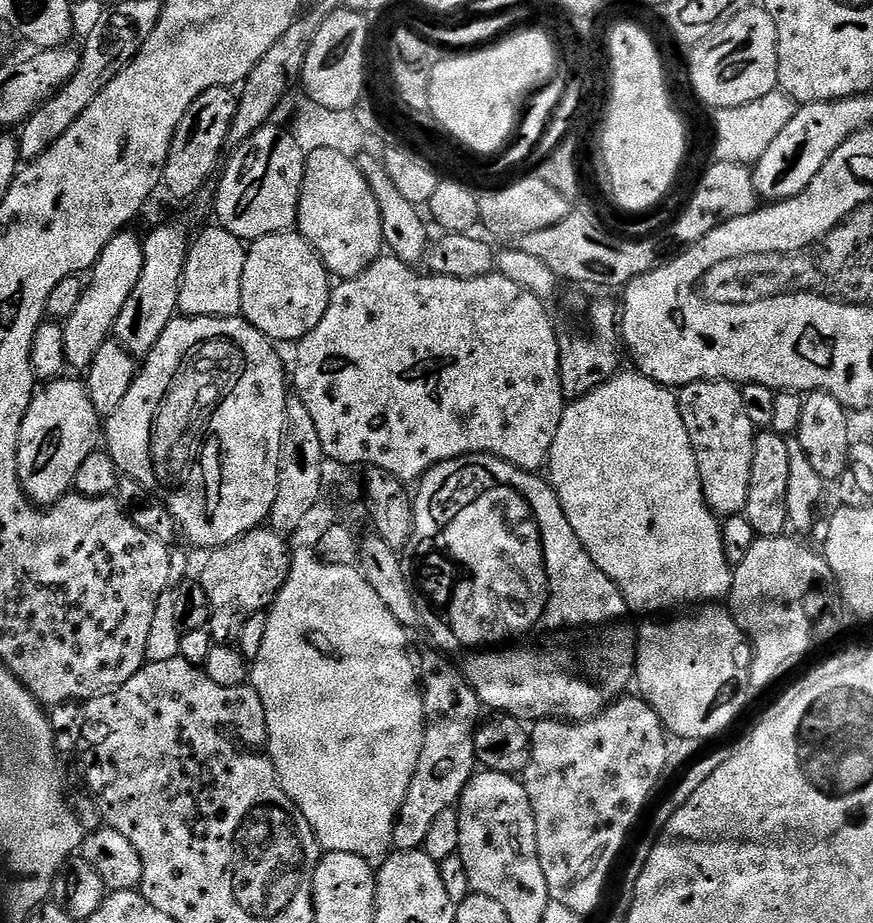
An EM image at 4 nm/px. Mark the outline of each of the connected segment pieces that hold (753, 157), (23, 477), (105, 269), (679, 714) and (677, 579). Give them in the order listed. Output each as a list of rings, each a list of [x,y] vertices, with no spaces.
[[[782,91],[762,94],[755,102],[746,102],[746,106],[718,108],[711,113],[712,124],[716,127],[716,160],[735,164],[755,165],[766,149],[778,138],[779,132],[790,123],[797,110],[797,103]]]
[[[68,379],[47,381],[33,395],[26,418],[22,418],[16,459],[18,478],[29,500],[37,506],[57,504],[73,491],[82,462],[97,451],[102,440],[102,417],[90,402],[87,383]]]
[[[132,230],[118,232],[114,238],[110,238],[106,250],[102,250],[90,270],[82,299],[74,314],[63,321],[69,369],[87,370],[94,362],[94,354],[98,354],[102,345],[109,343],[118,314],[122,314],[122,306],[126,306],[126,298],[130,298],[134,286],[138,286],[138,278],[142,278],[143,261],[144,245],[141,237],[136,237]]]
[[[700,606],[697,612],[692,612],[689,616],[680,616],[677,620],[672,620],[669,624],[648,624],[644,629],[639,629],[638,643],[636,646],[636,674],[634,677],[635,687],[639,695],[652,707],[654,714],[658,714],[660,721],[664,724],[664,729],[671,737],[682,740],[708,740],[716,737],[724,730],[728,729],[743,714],[744,707],[748,704],[748,699],[754,695],[754,689],[750,682],[750,670],[752,669],[752,646],[747,636],[741,630],[736,619],[732,617],[731,611],[720,609],[720,606]]]
[[[635,370],[621,371],[619,374],[606,381],[602,386],[590,390],[585,396],[577,396],[565,407],[562,422],[558,426],[556,447],[554,449],[554,464],[556,460],[556,480],[554,487],[556,496],[560,499],[562,510],[574,526],[574,534],[582,542],[582,546],[594,558],[598,570],[606,574],[618,586],[624,595],[624,600],[629,609],[635,612],[660,612],[663,608],[672,608],[675,604],[688,604],[691,600],[696,602],[720,602],[732,590],[733,565],[728,565],[728,556],[724,553],[724,536],[720,533],[721,521],[715,512],[708,507],[702,482],[698,474],[696,452],[690,446],[690,434],[686,434],[686,426],[682,422],[680,402],[677,393],[662,384],[655,384],[650,378],[640,375]]]

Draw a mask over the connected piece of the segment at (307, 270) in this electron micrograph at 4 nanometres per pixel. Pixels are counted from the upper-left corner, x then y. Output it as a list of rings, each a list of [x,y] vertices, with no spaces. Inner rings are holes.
[[[296,230],[275,232],[247,245],[240,311],[243,319],[249,320],[269,340],[299,342],[322,322],[333,287],[328,267],[321,262],[306,237]]]

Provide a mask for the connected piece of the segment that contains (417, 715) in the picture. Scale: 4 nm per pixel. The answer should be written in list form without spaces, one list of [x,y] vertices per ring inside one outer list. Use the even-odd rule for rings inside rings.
[[[312,550],[297,551],[293,555],[290,574],[267,613],[266,635],[258,649],[258,658],[250,664],[250,687],[258,694],[258,698],[262,698],[262,710],[266,714],[268,731],[268,755],[274,762],[282,790],[286,790],[286,794],[298,806],[306,822],[310,822],[316,841],[324,852],[358,854],[363,860],[379,861],[387,857],[393,847],[392,831],[396,825],[396,816],[406,798],[406,790],[410,790],[410,782],[414,778],[424,741],[424,693],[418,679],[414,656],[408,653],[409,633],[398,622],[398,618],[394,618],[394,614],[386,610],[386,602],[382,602],[382,598],[374,594],[374,586],[366,582],[363,572],[352,566],[326,564]]]

